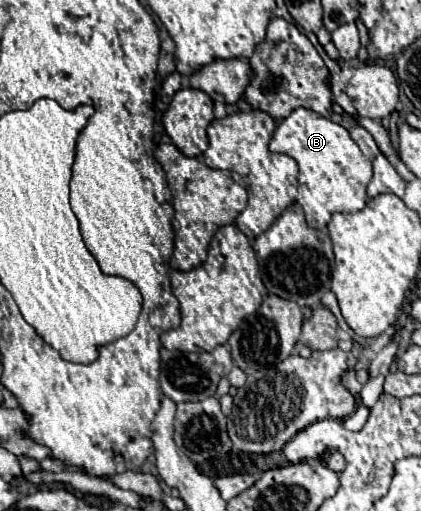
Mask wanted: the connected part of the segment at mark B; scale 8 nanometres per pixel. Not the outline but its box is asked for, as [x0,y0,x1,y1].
[269,109,371,229]

